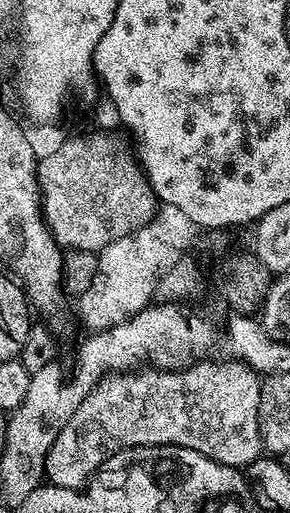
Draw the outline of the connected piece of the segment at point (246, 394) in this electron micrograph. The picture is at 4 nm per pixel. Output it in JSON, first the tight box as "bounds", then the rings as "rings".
{"bounds":[45,361,264,490],"rings":[[[196,361],[181,371],[136,369],[106,375],[77,405],[77,413],[69,417],[69,425],[57,433],[57,441],[45,457],[45,479],[52,487],[80,490],[109,457],[130,447],[184,447],[193,449],[221,465],[250,468],[264,454],[259,432],[260,376],[242,361],[207,363]]]}

